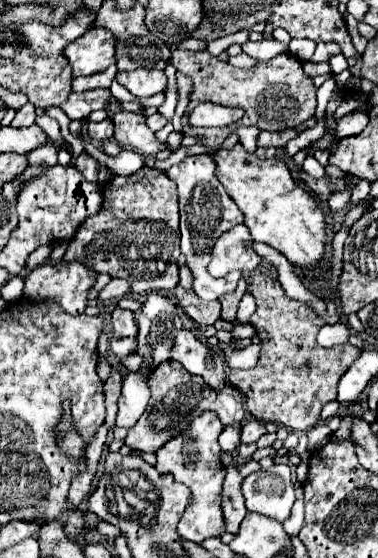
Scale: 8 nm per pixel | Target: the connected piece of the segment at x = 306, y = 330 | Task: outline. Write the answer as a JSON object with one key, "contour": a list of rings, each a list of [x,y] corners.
{"contour":[[[253,272],[247,280],[247,292],[257,302],[255,314],[247,324],[255,326],[259,336],[259,362],[255,370],[227,370],[227,382],[245,396],[247,410],[261,422],[275,422],[289,430],[307,432],[319,422],[321,408],[335,400],[337,382],[345,374],[347,366],[355,360],[355,346],[331,346],[323,348],[317,344],[317,334],[325,324],[339,322],[339,310],[333,296],[321,288],[325,300],[325,314],[319,316],[309,304],[291,300],[277,278]]]}

